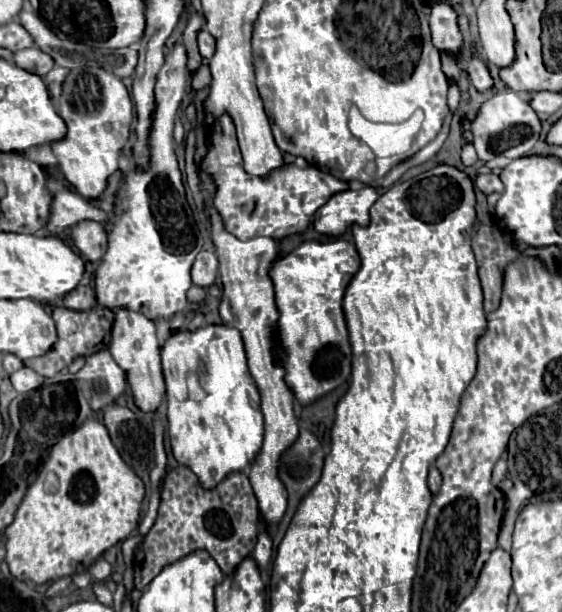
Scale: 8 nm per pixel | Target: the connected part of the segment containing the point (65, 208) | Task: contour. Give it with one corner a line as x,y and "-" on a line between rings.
60,191
54,193
52,199
52,213
48,219
48,231
52,235
60,235
66,229
74,227
80,221
98,221
98,223
106,223
110,221
110,213
94,207
92,203
84,201
78,193
74,191

